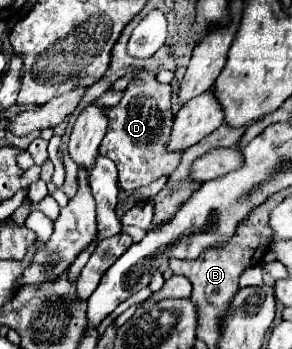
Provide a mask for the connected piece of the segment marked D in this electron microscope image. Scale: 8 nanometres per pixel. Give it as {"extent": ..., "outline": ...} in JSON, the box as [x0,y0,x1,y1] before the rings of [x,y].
{"extent":[100,71,182,189],"outline":[[[140,71],[128,85],[122,101],[116,107],[106,109],[106,113],[110,123],[100,145],[100,153],[114,159],[122,189],[150,185],[158,177],[172,175],[176,171],[182,151],[168,151],[170,131],[174,125],[172,85],[160,83],[152,71]]]}

